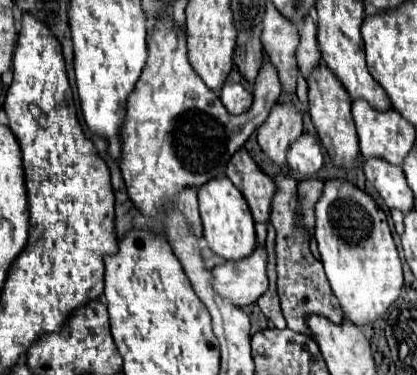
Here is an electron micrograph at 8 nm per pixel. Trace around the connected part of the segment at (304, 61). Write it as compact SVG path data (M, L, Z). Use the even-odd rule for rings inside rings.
M310 16L304 18L304 26L300 28L300 44L296 50L296 60L304 76L318 66L320 62L320 50L318 50L318 40L316 40L316 24Z

